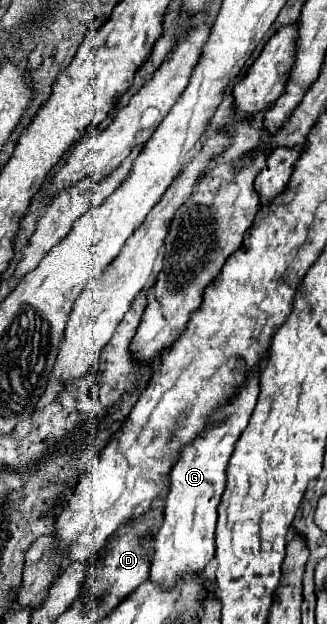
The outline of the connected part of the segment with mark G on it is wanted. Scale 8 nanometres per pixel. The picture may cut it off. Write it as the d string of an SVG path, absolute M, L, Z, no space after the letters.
M259 369L247 377L245 389L241 389L241 397L229 405L229 409L221 409L217 413L217 421L223 421L219 427L205 429L185 453L181 453L181 461L173 467L171 487L165 501L165 521L153 539L153 563L151 563L151 579L163 585L171 585L181 573L187 571L203 571L205 565L213 559L215 553L215 521L217 521L217 505L221 493L225 489L225 467L233 453L233 445L237 437L243 433L257 401L259 389Z

